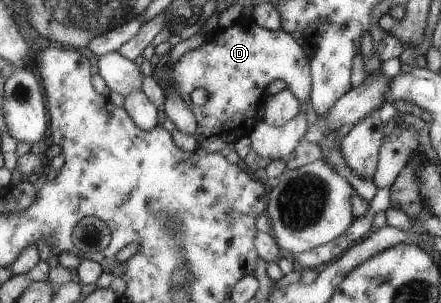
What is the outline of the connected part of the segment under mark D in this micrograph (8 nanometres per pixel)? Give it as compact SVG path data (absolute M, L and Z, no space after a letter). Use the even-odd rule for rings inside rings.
M242 16L220 30L214 38L184 52L176 62L163 65L156 71L156 78L165 93L174 91L194 113L196 149L204 153L220 153L228 144L234 144L242 136L249 136L252 126L259 120L256 110L260 108L258 102L262 90L272 80L283 80L303 104L308 100L312 87L309 60L292 36L280 29L263 29L251 18ZM196 88L207 92L206 100L200 106L194 105L189 97Z

